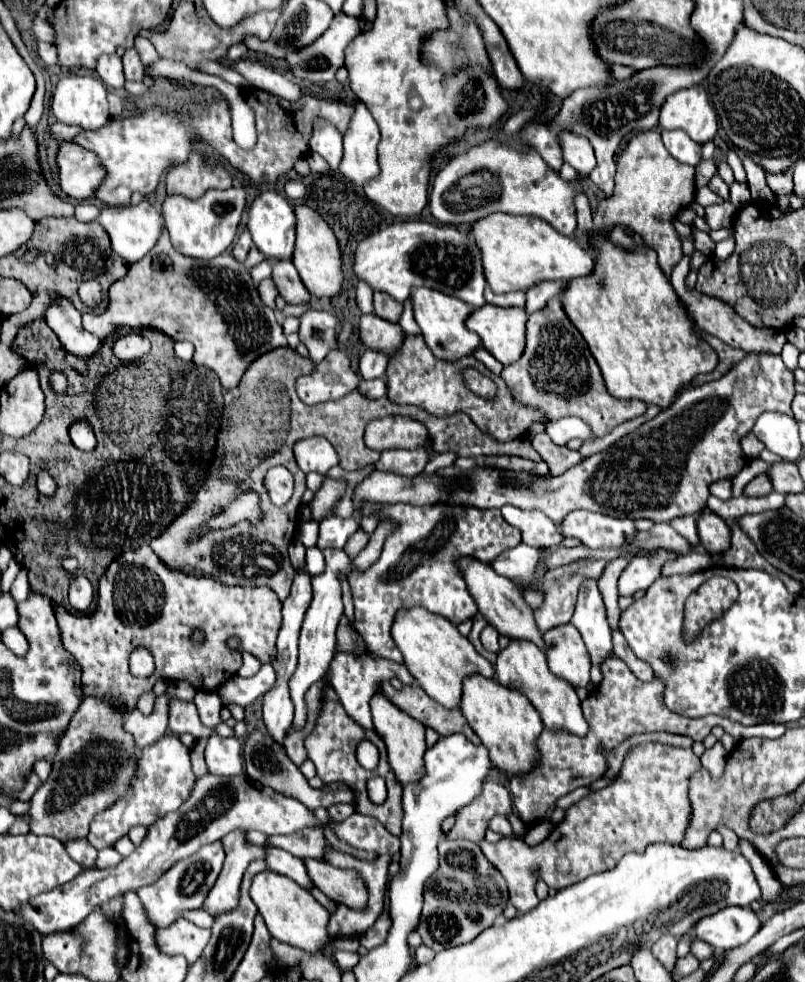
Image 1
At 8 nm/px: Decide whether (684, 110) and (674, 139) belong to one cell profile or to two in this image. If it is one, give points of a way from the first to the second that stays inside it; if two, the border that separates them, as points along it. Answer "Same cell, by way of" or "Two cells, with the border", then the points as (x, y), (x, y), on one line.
Two cells, with the border (661, 130), (681, 129), (682, 131), (686, 132), (686, 135), (689, 135), (694, 141), (697, 141), (699, 144), (702, 145)

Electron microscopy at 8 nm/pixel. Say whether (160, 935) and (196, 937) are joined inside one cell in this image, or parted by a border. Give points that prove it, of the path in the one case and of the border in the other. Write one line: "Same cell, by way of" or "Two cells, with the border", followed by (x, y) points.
Same cell, by way of (195, 943)

